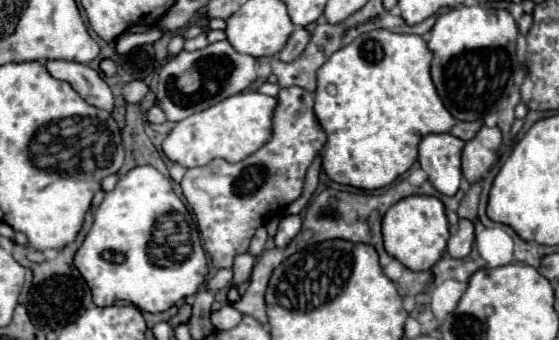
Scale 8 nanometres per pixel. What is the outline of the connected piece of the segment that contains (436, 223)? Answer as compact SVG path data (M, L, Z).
M409 195L397 201L383 217L385 249L411 271L431 269L445 253L449 239L449 223L441 199L429 195Z

